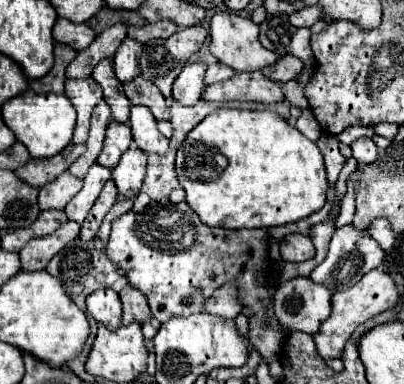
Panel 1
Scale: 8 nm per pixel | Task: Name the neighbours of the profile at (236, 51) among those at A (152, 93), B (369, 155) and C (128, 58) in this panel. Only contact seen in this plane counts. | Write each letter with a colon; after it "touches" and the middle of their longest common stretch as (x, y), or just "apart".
A: apart
B: apart
C: apart

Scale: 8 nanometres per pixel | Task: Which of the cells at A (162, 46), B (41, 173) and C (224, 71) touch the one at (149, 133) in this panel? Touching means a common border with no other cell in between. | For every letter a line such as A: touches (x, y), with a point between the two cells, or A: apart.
A: apart
B: apart
C: apart

